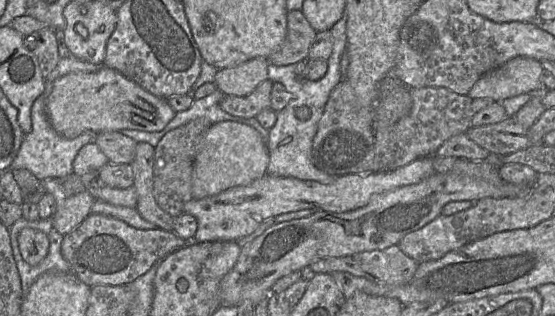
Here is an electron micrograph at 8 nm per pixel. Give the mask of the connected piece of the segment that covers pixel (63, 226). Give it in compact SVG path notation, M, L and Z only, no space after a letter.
M88 190L69 196L51 217L52 229L62 235L70 233L91 214L94 202L95 198Z

